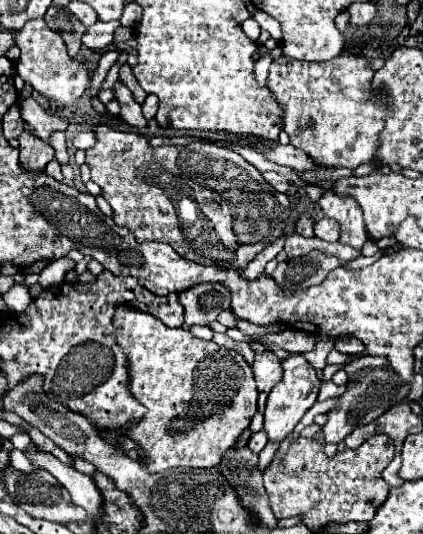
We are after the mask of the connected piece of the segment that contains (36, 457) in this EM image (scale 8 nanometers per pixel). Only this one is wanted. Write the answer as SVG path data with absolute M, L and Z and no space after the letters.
M34 442L28 444L26 448L28 460L40 468L50 472L72 496L72 502L80 508L84 508L92 518L100 518L102 514L102 496L96 490L96 484L88 474L76 472L72 466L62 464L58 458L54 458L48 452L42 452Z

